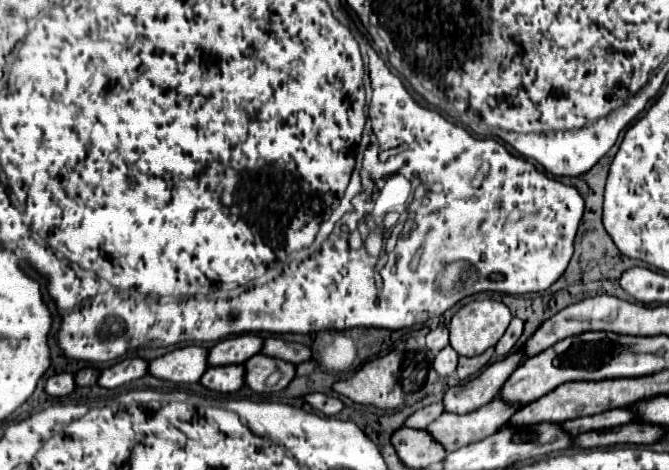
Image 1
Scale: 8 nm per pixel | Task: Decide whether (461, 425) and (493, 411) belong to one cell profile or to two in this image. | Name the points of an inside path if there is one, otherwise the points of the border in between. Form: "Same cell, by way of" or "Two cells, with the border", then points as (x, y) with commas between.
Same cell, by way of (478, 423)

